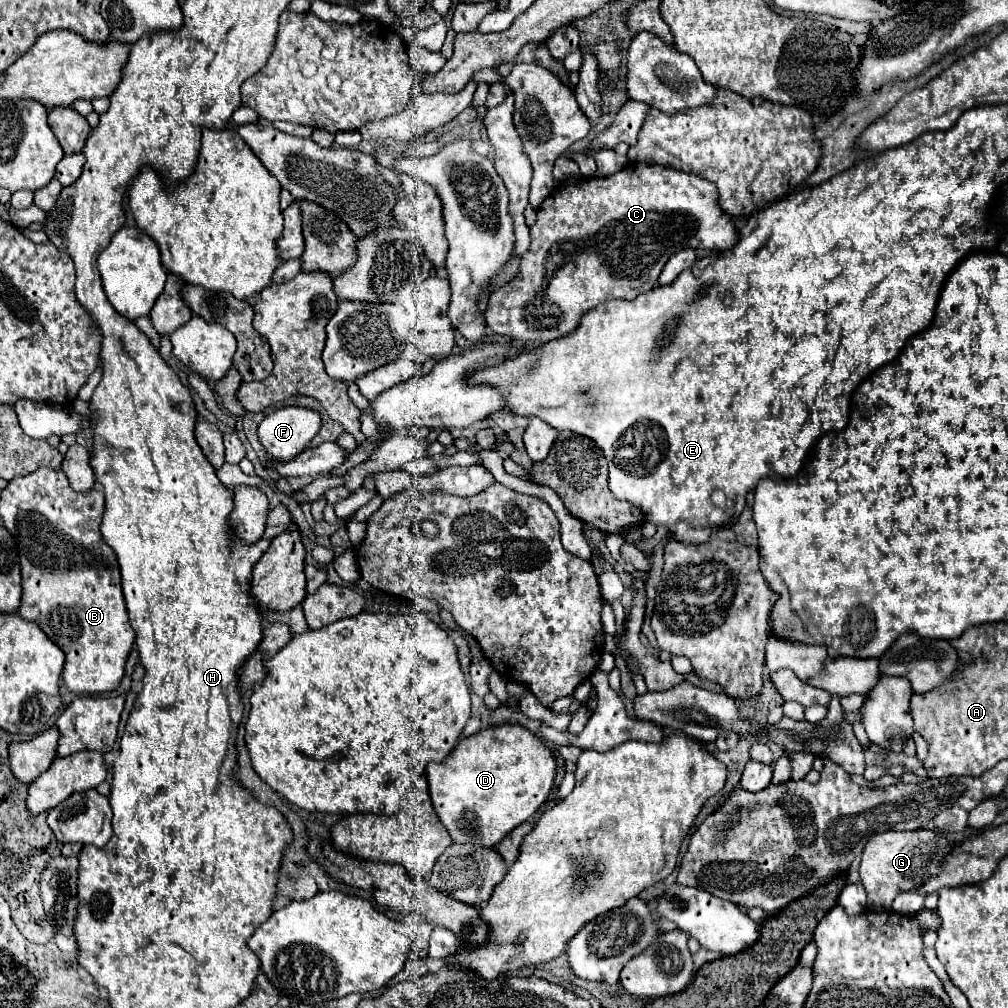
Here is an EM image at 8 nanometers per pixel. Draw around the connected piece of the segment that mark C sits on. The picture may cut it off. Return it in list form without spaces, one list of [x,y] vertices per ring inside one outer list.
[[[630,163],[614,175],[556,189],[538,209],[538,221],[530,227],[530,235],[532,247],[528,255],[522,255],[520,275],[494,291],[486,319],[490,331],[532,345],[572,333],[580,317],[602,301],[614,297],[632,299],[638,293],[654,289],[666,261],[676,251],[728,251],[738,241],[736,225],[722,211],[714,183],[692,173],[652,163]]]

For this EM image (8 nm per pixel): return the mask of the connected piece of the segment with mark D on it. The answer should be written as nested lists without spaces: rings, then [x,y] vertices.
[[[490,725],[460,739],[444,763],[428,765],[426,775],[434,809],[454,843],[494,847],[512,829],[530,821],[546,801],[554,783],[554,755],[522,725]]]

